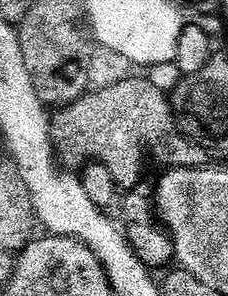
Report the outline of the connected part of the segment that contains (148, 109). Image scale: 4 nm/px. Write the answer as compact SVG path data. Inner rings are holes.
M132 77L129 81L116 81L94 93L89 91L74 103L55 110L51 118L52 149L62 169L78 173L89 162L97 161L104 164L113 175L117 190L131 191L141 184L143 178L140 177L144 173L140 157L146 156L151 149L160 153L165 166L178 169L201 168L201 150L188 140L176 121L169 94L163 93L154 82ZM119 153L120 161L115 161L112 157Z

